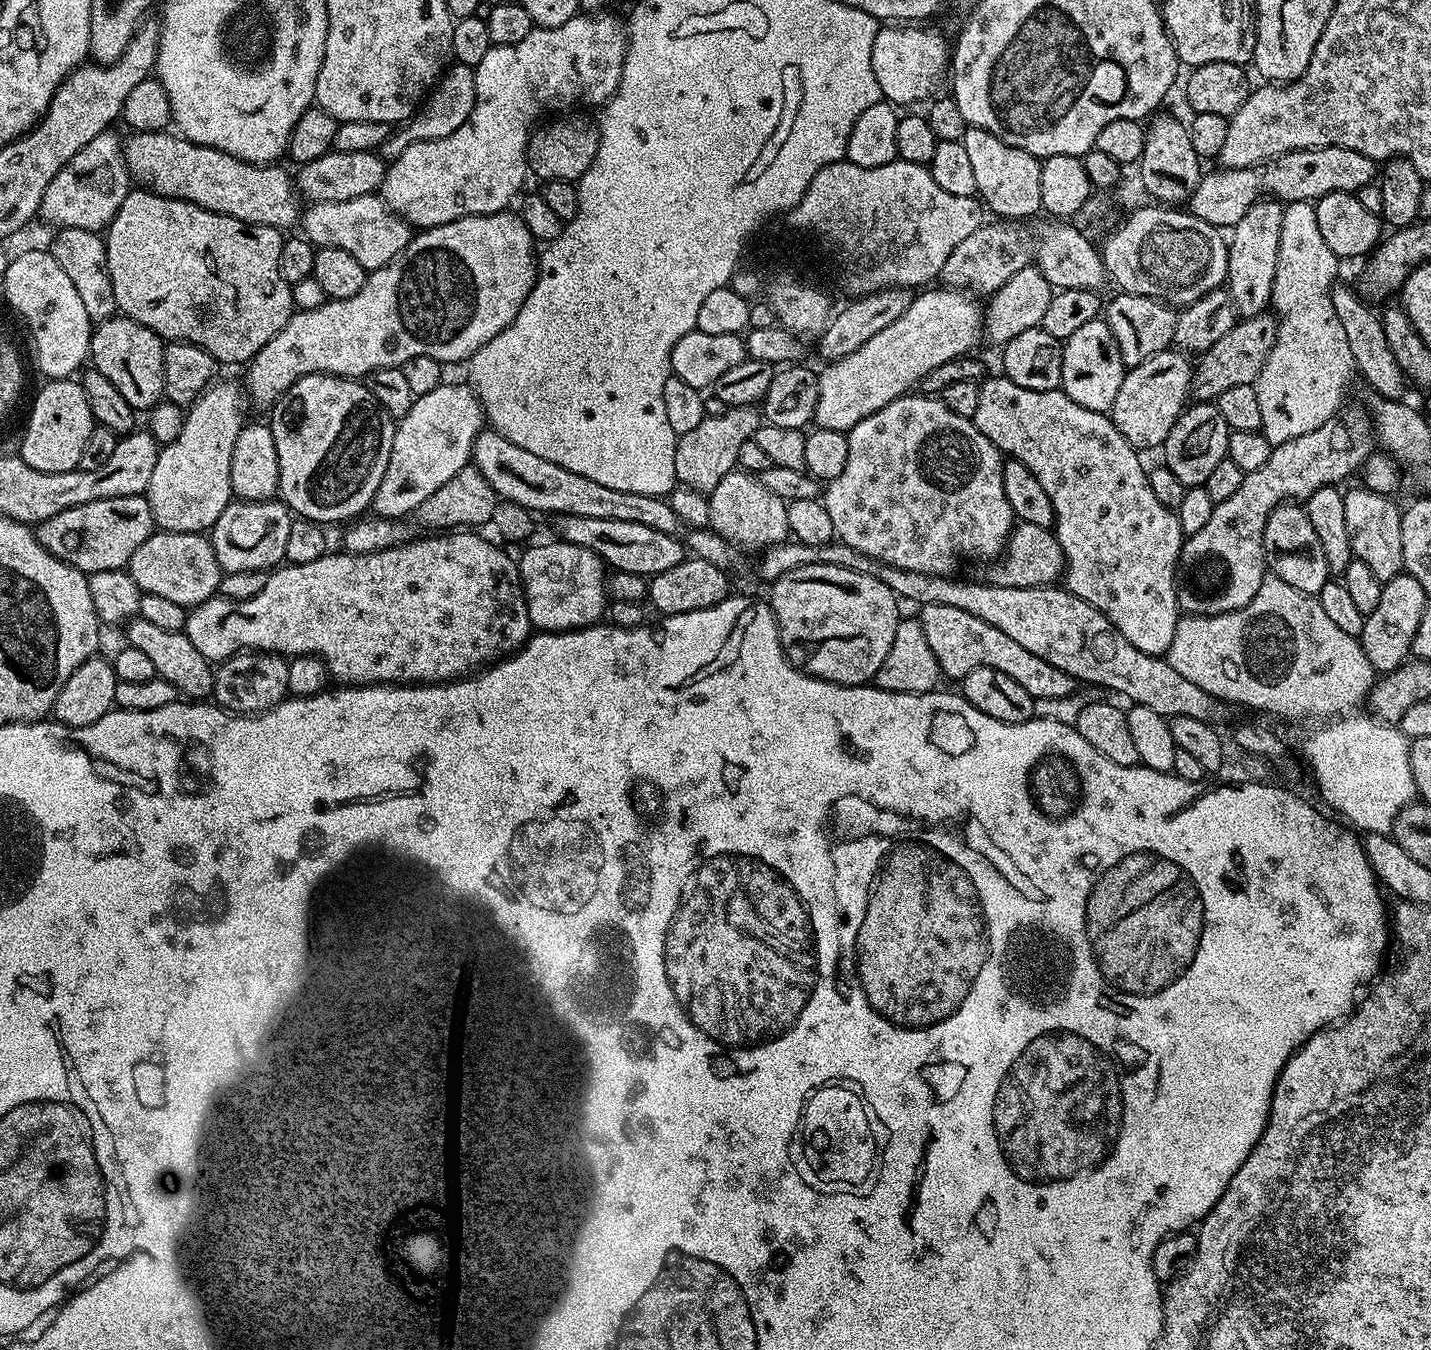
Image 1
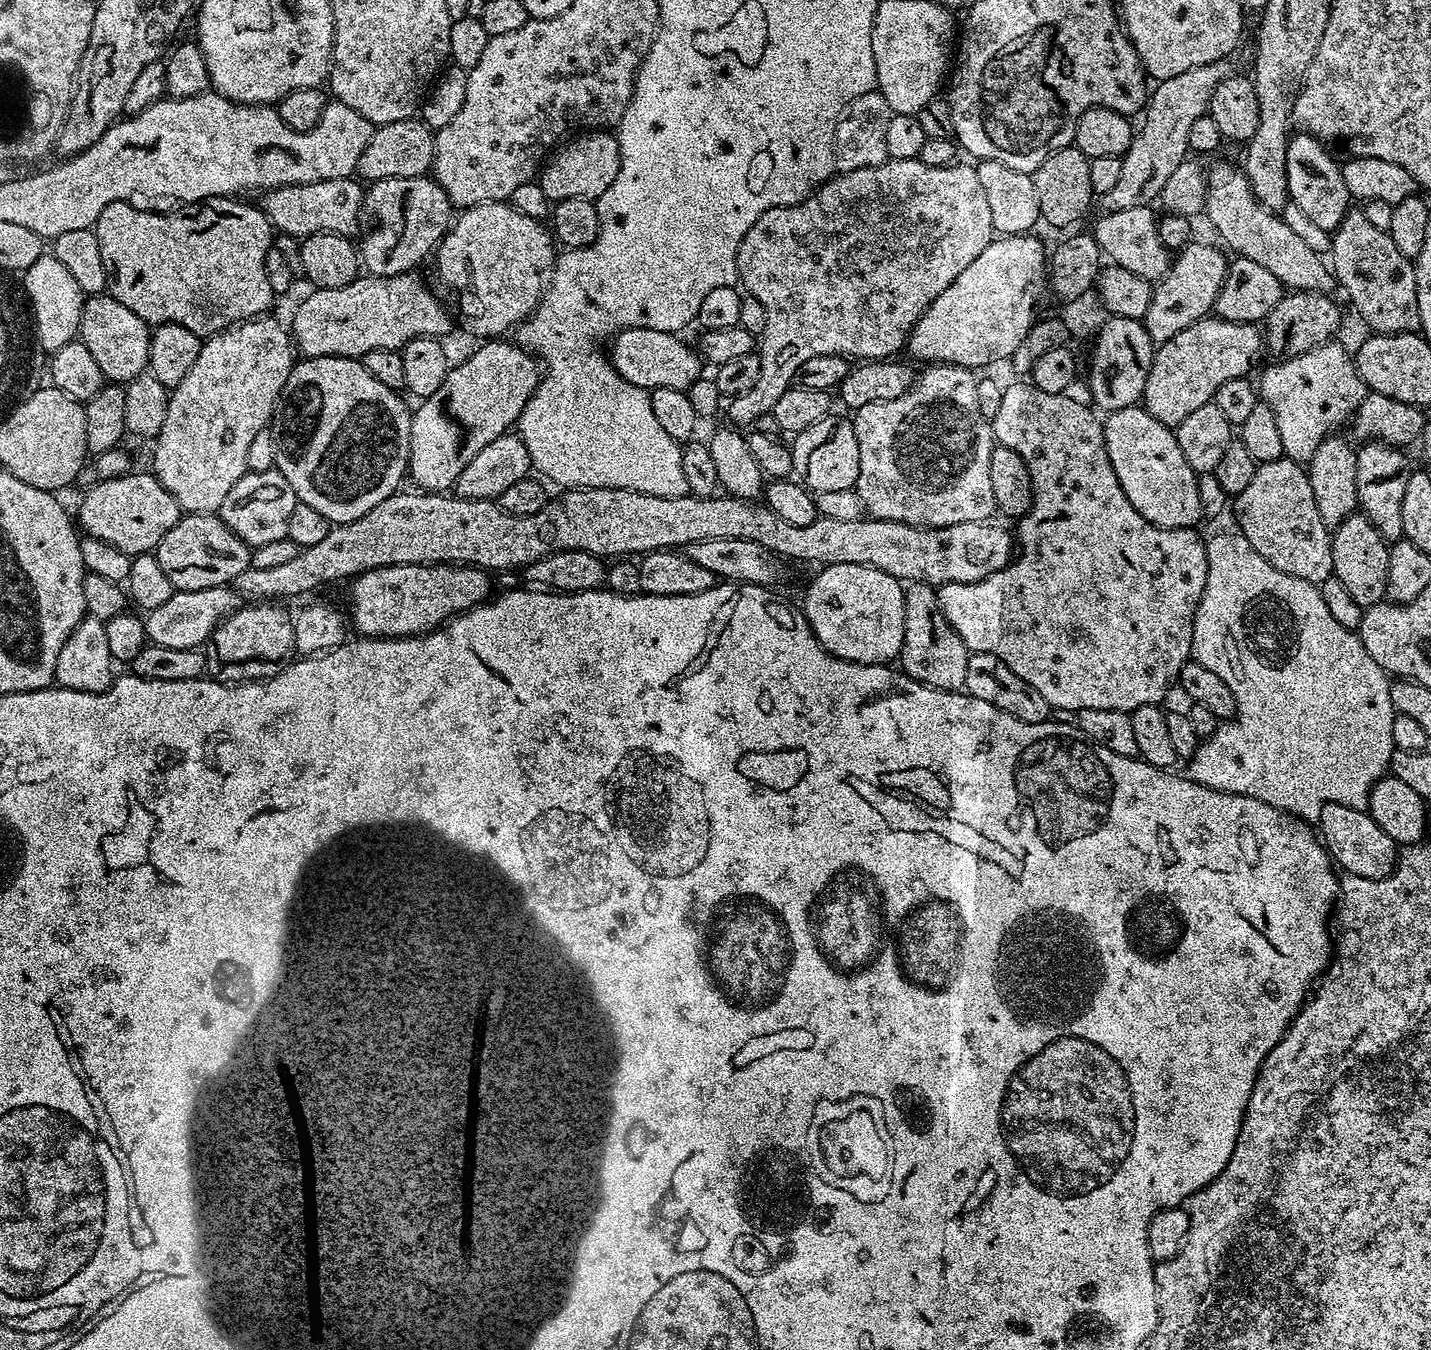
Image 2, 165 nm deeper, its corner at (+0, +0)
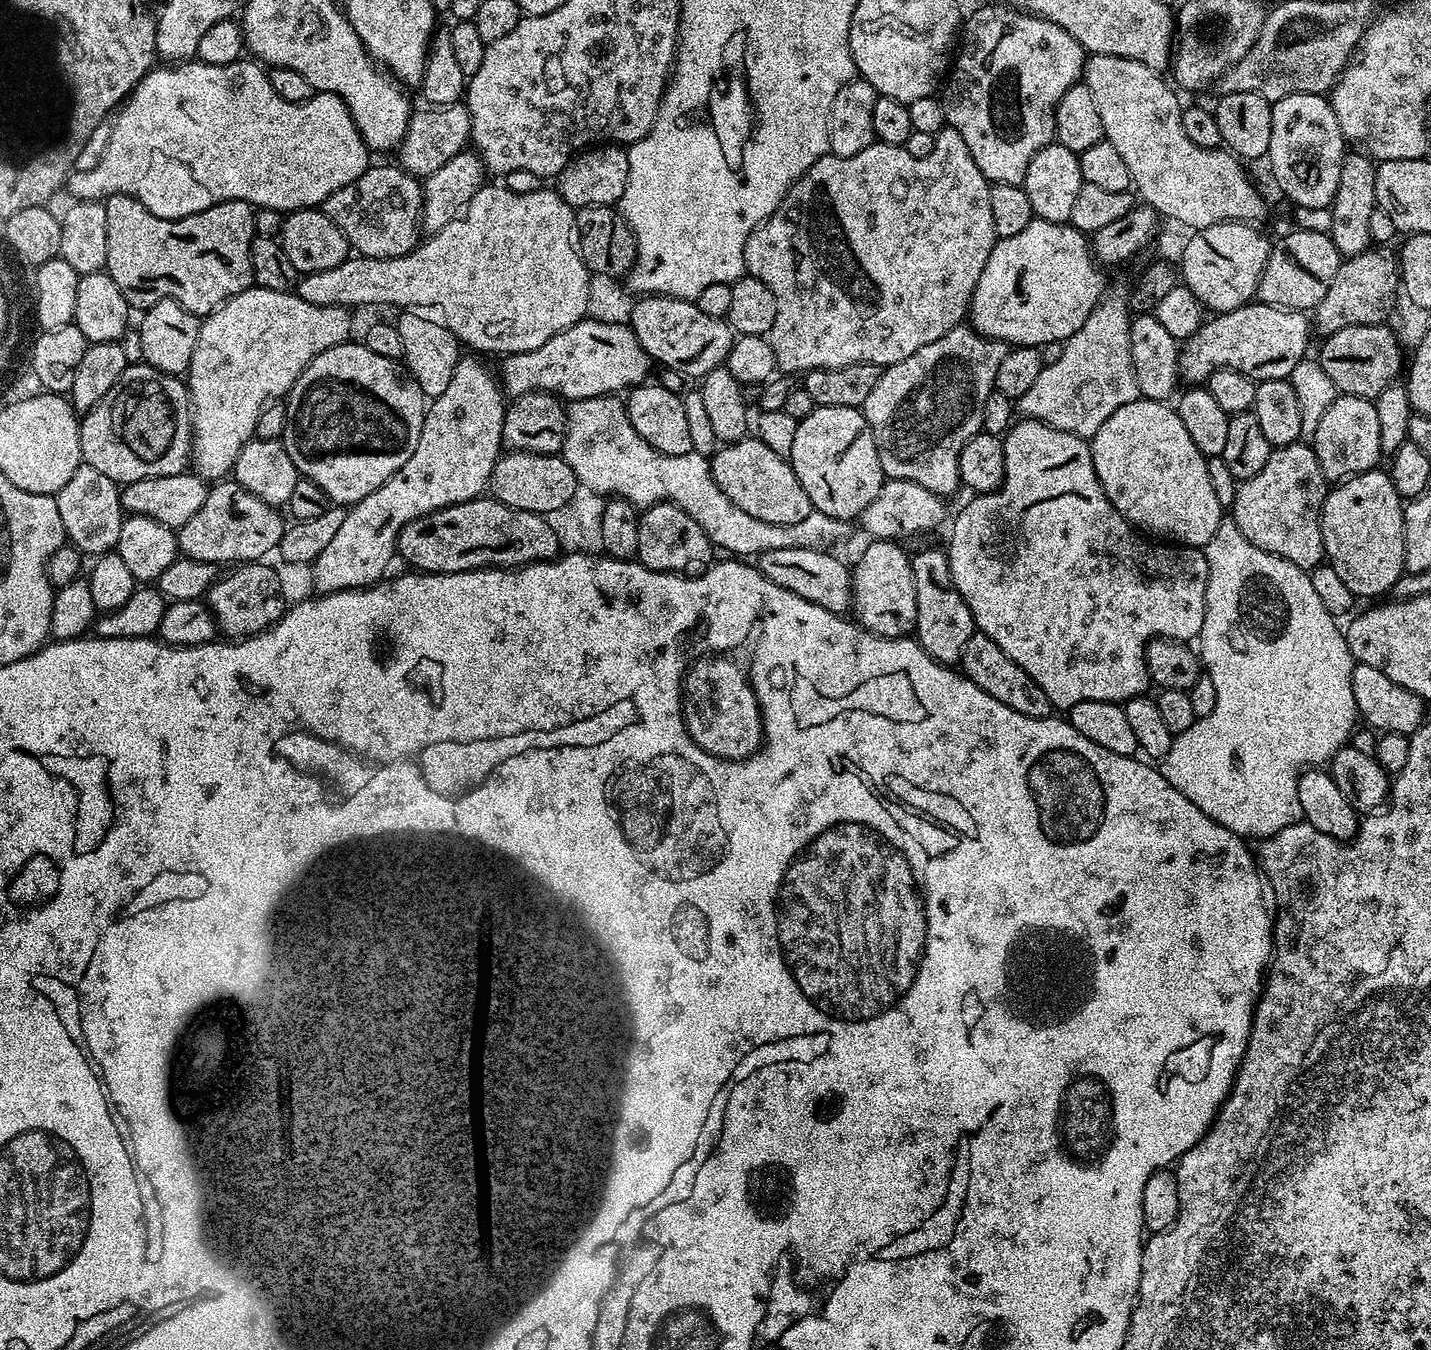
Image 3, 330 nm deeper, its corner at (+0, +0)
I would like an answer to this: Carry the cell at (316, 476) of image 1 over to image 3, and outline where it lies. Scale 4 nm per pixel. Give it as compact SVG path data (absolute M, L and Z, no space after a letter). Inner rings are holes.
M362 342L352 343L336 344L315 356L288 391L284 404L286 426L282 443L286 454L290 454L290 462L294 462L303 479L322 486L329 501L336 506L357 504L366 494L378 490L386 478L402 470L406 458L418 446L426 411L424 392L401 361L382 358L382 354L366 350Z

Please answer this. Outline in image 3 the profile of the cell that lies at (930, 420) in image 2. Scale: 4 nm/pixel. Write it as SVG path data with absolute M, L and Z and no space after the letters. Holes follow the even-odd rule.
M957 326L942 334L938 342L930 342L930 346L922 346L922 350L914 350L910 358L887 365L881 371L878 386L874 386L870 398L866 398L862 411L874 434L878 458L887 479L916 482L918 486L926 486L926 490L945 498L951 497L951 492L961 487L958 474L960 451L982 430L982 406L996 387L998 366L1002 358L1006 358L1008 349L1009 345L1003 340L981 336L971 326Z

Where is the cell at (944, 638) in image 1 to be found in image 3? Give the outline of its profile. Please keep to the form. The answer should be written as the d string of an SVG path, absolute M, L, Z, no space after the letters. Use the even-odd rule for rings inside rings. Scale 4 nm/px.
M1020 418L1004 433L1004 482L994 492L985 492L971 497L972 501L952 520L952 533L948 536L946 551L954 586L966 602L972 615L972 623L986 638L994 638L1006 658L1014 658L1038 686L1050 698L1053 709L1067 710L1078 702L1114 702L1120 704L1136 696L1145 695L1150 688L1148 667L1144 650L1149 640L1179 640L1192 642L1199 637L1206 606L1206 582L1208 563L1203 551L1198 548L1173 546L1168 542L1153 542L1145 538L1128 523L1128 519L1110 502L1100 485L1094 470L1091 443L1083 436L1075 436L1057 428L1051 428L1037 420Z

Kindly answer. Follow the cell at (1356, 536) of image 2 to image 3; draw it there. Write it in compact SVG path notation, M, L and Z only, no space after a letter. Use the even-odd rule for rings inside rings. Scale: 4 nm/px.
M1373 470L1339 481L1327 493L1320 511L1322 542L1327 563L1342 577L1353 597L1380 596L1391 593L1394 582L1404 575L1404 505L1391 475L1387 471Z

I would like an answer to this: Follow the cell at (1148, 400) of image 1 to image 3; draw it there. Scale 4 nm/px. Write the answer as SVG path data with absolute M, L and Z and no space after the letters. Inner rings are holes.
M1249 302L1238 310L1230 310L1205 319L1200 329L1180 348L1179 379L1200 386L1219 368L1238 370L1254 381L1287 380L1294 366L1305 359L1310 320L1303 311L1275 308L1269 304Z

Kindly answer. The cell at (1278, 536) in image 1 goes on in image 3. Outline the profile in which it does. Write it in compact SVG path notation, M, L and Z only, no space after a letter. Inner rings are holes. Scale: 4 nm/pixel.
M1311 443L1287 444L1273 448L1270 458L1266 458L1266 466L1237 487L1230 519L1258 550L1266 550L1278 558L1286 558L1286 562L1294 562L1294 566L1311 570L1326 560L1320 525L1325 495L1322 466L1318 466Z

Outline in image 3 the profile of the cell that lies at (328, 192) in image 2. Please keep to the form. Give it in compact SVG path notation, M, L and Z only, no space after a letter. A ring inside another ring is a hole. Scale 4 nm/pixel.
M370 166L350 186L334 190L325 198L322 211L342 230L353 253L370 258L405 256L416 247L422 236L420 214L424 210L421 181L399 166Z

